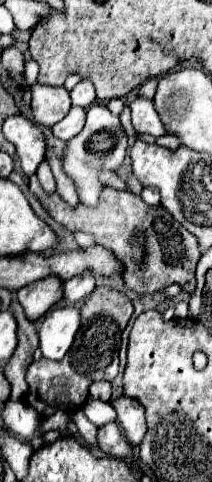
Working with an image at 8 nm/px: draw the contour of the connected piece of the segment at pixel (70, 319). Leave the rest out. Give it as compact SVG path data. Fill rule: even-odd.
M56 306L52 308L40 326L40 350L48 360L62 360L70 350L74 336L80 328L80 308Z

